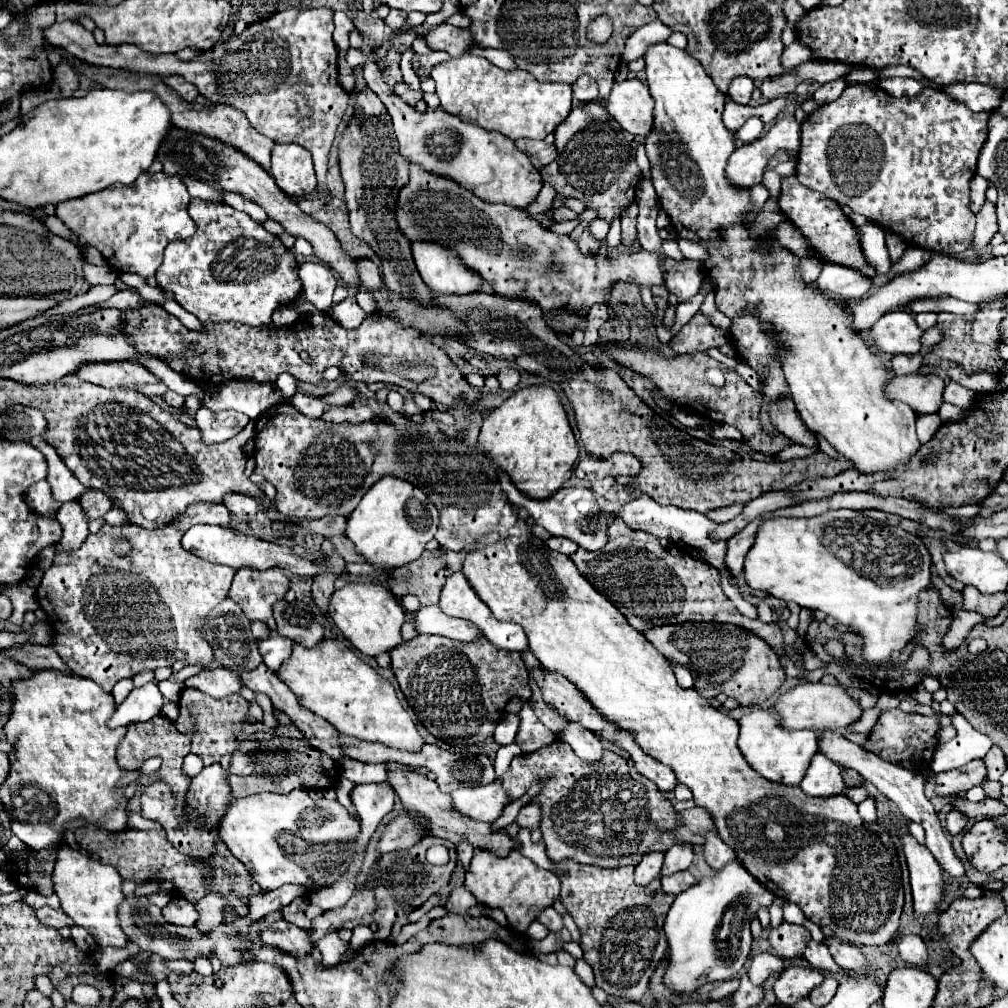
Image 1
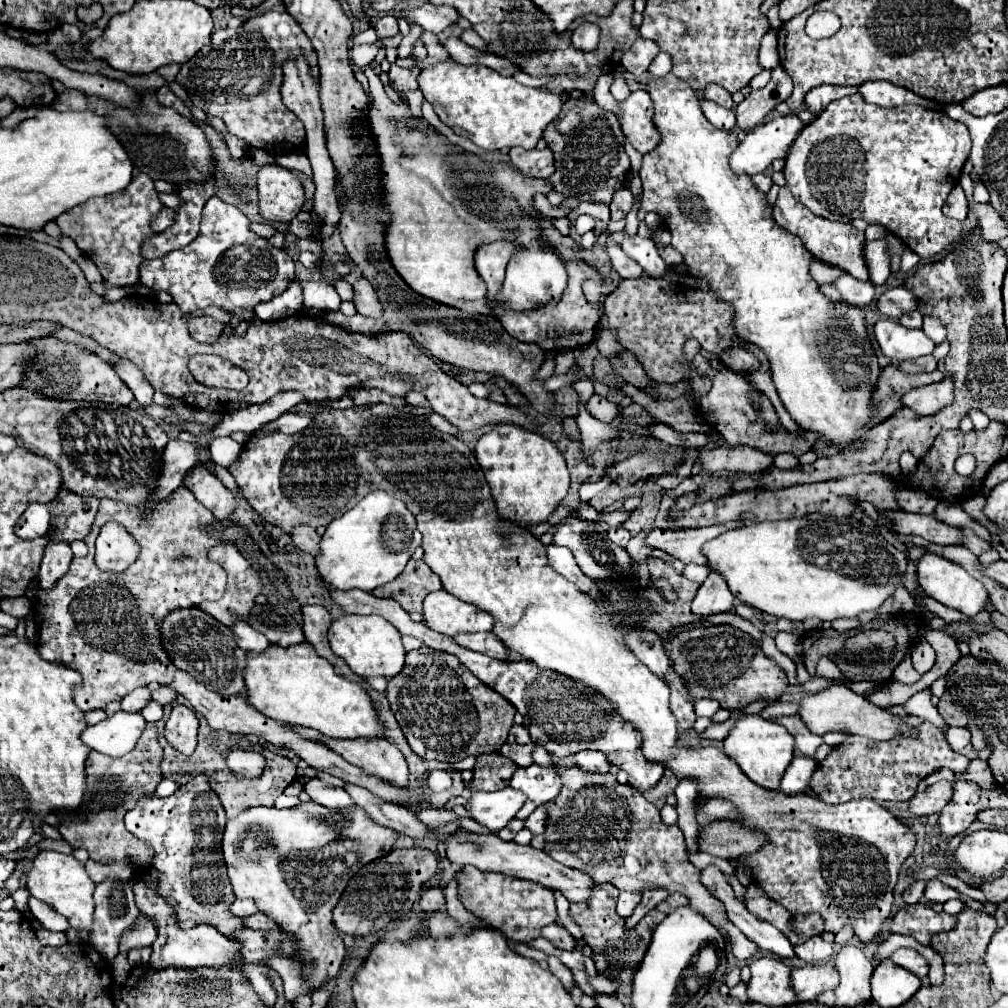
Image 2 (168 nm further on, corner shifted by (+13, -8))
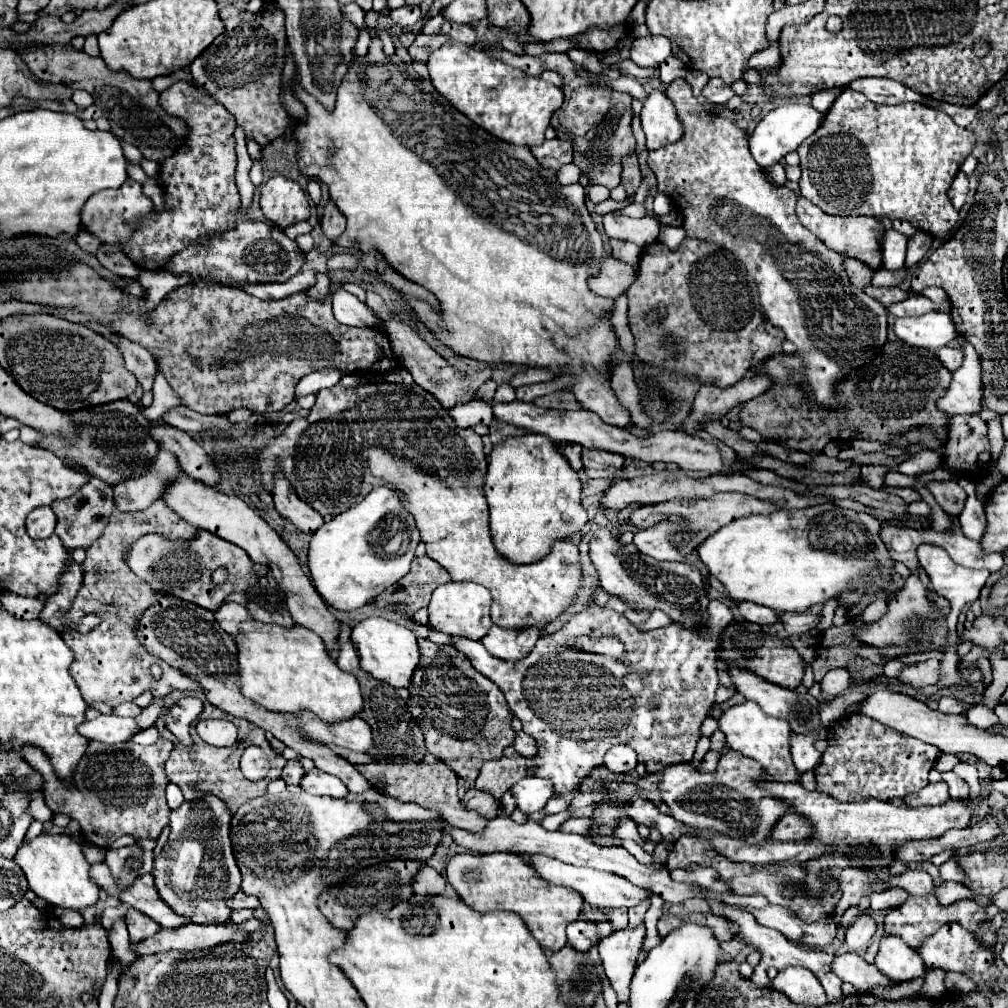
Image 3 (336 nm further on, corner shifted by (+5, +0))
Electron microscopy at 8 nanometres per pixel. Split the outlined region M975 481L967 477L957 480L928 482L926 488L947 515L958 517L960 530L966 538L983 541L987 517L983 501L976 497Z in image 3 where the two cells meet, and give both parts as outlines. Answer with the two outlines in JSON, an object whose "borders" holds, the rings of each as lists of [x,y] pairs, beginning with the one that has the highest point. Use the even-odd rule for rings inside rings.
{"borders":[[[[961,476],[958,479],[958,484],[965,489],[968,496],[963,511],[958,515],[961,533],[966,538],[981,543],[987,528],[987,517],[983,501],[976,497],[977,483]]],[[[957,480],[928,482],[926,488],[950,517],[958,517],[959,513],[963,511],[968,496]]]]}

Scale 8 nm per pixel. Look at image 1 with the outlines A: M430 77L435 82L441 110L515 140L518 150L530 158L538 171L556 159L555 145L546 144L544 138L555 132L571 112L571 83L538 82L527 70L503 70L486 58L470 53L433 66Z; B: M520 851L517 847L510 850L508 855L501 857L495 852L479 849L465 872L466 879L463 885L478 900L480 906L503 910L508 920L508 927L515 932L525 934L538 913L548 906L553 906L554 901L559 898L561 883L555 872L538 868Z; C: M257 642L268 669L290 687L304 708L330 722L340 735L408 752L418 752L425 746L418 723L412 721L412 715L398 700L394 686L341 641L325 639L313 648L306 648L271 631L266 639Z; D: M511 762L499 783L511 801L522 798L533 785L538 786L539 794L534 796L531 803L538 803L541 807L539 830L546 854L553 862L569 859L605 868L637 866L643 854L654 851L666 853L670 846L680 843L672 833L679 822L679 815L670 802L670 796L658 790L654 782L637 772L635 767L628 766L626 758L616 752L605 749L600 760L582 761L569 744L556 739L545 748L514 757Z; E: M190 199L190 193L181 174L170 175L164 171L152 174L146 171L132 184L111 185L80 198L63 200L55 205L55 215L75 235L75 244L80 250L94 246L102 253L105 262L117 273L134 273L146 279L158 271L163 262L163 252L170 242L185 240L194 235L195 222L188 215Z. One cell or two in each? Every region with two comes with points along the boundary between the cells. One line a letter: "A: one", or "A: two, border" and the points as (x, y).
A: two, border (543, 140), (519, 137), (515, 141)
B: one
C: two, border (295, 644), (290, 655), (279, 666), (277, 673)
D: one
E: one

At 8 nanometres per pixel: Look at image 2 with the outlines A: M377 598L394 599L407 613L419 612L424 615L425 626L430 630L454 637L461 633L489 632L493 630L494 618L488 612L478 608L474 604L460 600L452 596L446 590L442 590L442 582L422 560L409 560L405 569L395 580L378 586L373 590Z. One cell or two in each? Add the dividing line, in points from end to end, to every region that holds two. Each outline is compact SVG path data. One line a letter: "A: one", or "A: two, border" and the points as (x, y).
A: two, border (441, 590), (431, 591), (423, 599), (422, 611)

